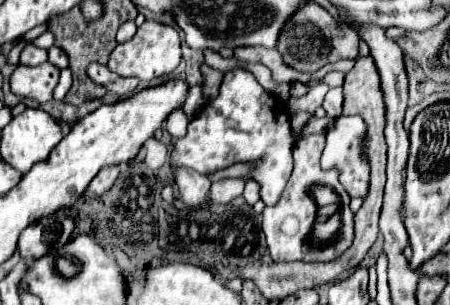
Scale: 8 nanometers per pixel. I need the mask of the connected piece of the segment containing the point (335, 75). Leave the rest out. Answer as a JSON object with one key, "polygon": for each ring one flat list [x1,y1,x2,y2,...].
{"polygon":[[332,71,330,73,327,73,324,77,324,79,320,80,320,81,317,81,317,82,309,82,307,83,306,85,309,87,309,88,312,88,313,86,315,86,316,84,318,83,327,83,328,85,330,85,330,88,333,88,333,87,338,87,338,86,341,86,341,84,343,85,344,83,344,78,345,78,345,75,341,72,338,72,338,71]]}

